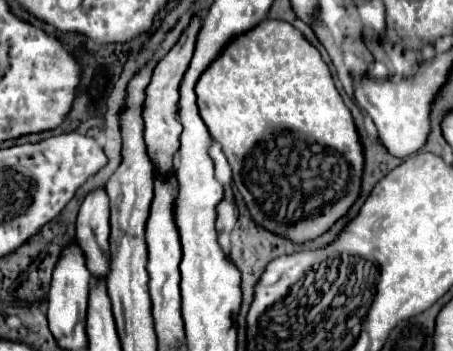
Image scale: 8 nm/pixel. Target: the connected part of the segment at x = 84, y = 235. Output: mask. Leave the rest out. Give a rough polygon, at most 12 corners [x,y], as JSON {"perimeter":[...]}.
{"perimeter":[[96,188],[82,202],[76,242],[88,270],[108,274],[108,194]]}

